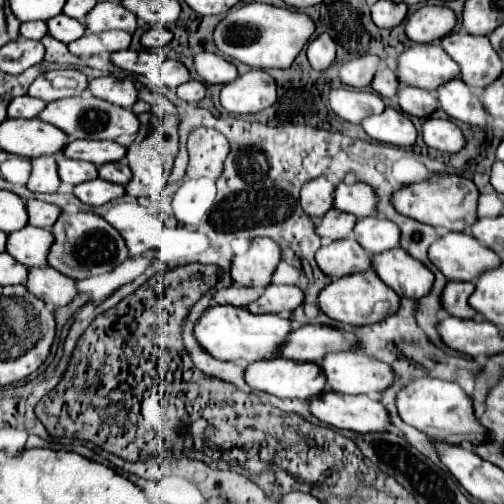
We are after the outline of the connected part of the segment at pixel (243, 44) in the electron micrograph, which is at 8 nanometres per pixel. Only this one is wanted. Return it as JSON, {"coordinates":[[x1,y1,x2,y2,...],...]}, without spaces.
{"coordinates":[[248,3,242,7,232,7,216,25,214,45,222,55,246,63,252,69,288,69,312,33,314,23,304,13,266,3]]}

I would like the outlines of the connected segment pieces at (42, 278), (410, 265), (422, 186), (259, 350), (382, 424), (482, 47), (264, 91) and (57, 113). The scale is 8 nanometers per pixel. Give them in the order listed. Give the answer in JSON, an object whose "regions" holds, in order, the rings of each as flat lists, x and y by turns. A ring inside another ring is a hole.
{"regions":[[[30,267,26,289,42,299,50,309,62,307,76,297,74,279,54,271,52,267]],[[400,247,370,255,370,263,372,271,400,297,420,299,430,291,434,283,432,271,418,263,414,257,406,255,406,251]],[[432,173,430,179,406,185,392,193,392,205,400,215,432,227,444,227,446,231,468,231,470,223,476,219,476,201,476,185,470,179,454,173]],[[214,305,208,307,194,325,194,337,200,347,220,361,252,363,254,359,274,357,274,347,290,333,290,319,280,319,278,315,254,315,240,307]],[[322,393,310,403,310,413,326,425,336,429,348,429,356,433,386,431,390,423,388,411,382,403,366,395,344,395,344,393]],[[458,31,442,37,440,45,458,63,460,79,474,89,486,87,486,83,502,73,502,61,490,47,488,37,474,37]],[[248,71,226,83,220,91,220,103,228,113,258,113,276,99,276,83,266,71]],[[90,93,52,101,44,107,44,111,38,115,38,119,62,129,72,139,108,139,110,141,120,135,136,135,138,125,140,125,136,115,130,109,122,109,118,105,106,103,102,99,96,99]]]}

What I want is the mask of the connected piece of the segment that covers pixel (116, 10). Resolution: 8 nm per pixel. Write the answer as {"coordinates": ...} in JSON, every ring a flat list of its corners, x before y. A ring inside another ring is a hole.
{"coordinates":[[100,1,84,17,84,25,86,25,88,33,100,33,106,29,122,29,122,31,134,33,136,17,118,3]]}

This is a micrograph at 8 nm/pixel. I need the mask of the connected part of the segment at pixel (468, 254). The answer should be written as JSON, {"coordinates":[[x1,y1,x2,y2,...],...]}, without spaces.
{"coordinates":[[446,233,438,241,434,241,428,249,428,259,444,273,448,281,474,281,484,269,498,265,498,255,488,247,482,247,472,235,468,233]]}

